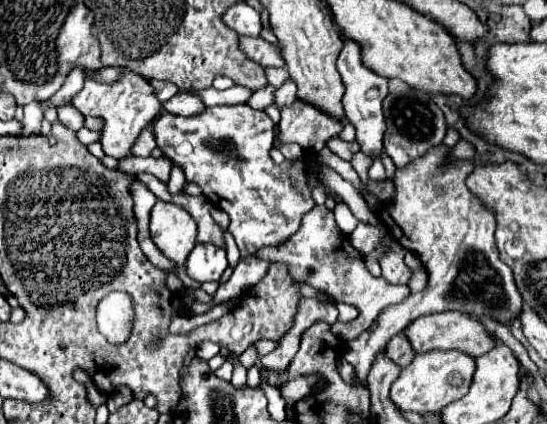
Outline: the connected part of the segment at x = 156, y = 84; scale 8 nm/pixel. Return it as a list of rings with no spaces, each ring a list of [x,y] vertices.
[[[152,79],[149,82],[154,88],[155,96],[157,96],[161,103],[169,100],[169,98],[172,98],[178,92],[178,87],[169,81]]]

